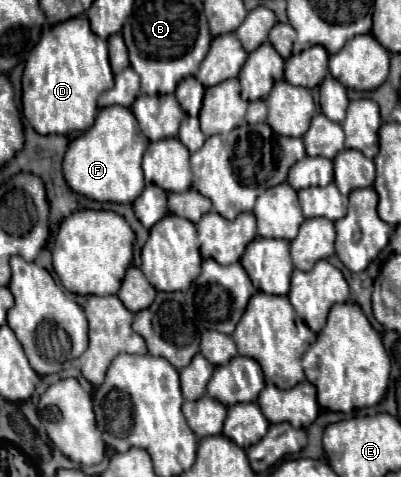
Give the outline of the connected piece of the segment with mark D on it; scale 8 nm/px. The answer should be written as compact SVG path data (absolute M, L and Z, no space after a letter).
M75 16L71 20L59 22L47 28L37 42L37 46L29 52L27 64L23 70L23 116L31 122L31 126L39 134L69 134L87 130L97 114L97 98L101 92L111 88L113 72L107 60L107 42L95 36L89 28L87 16Z

